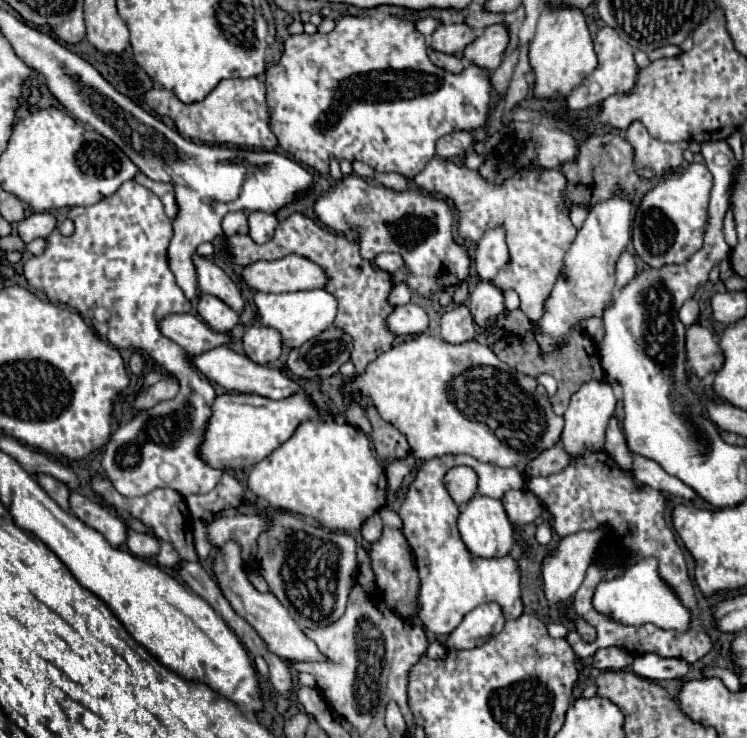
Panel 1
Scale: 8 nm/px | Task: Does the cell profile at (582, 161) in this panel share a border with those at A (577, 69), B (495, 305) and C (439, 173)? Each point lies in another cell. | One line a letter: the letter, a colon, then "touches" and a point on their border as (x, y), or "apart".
A: apart
B: apart
C: touches (564, 186)

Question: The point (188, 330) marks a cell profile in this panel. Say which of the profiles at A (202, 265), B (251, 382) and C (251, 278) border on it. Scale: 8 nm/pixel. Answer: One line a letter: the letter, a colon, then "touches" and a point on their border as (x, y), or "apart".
A: apart
B: touches (207, 349)
C: apart

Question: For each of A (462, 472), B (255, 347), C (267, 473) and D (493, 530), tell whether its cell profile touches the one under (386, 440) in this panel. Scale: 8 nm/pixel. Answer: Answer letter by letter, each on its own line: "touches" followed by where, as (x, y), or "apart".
A: apart
B: apart
C: touches (374, 452)
D: apart

